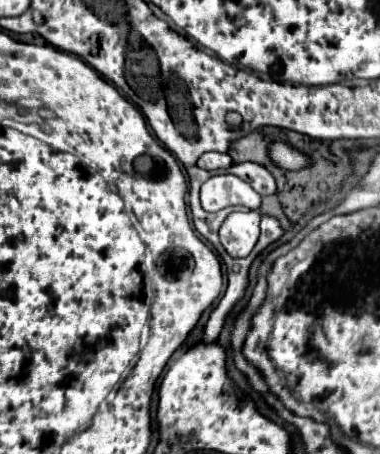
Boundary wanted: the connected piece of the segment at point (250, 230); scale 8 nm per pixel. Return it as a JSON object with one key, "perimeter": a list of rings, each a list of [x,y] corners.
{"perimeter":[[[259,211],[231,213],[221,225],[219,237],[231,257],[246,257],[259,239]]]}

